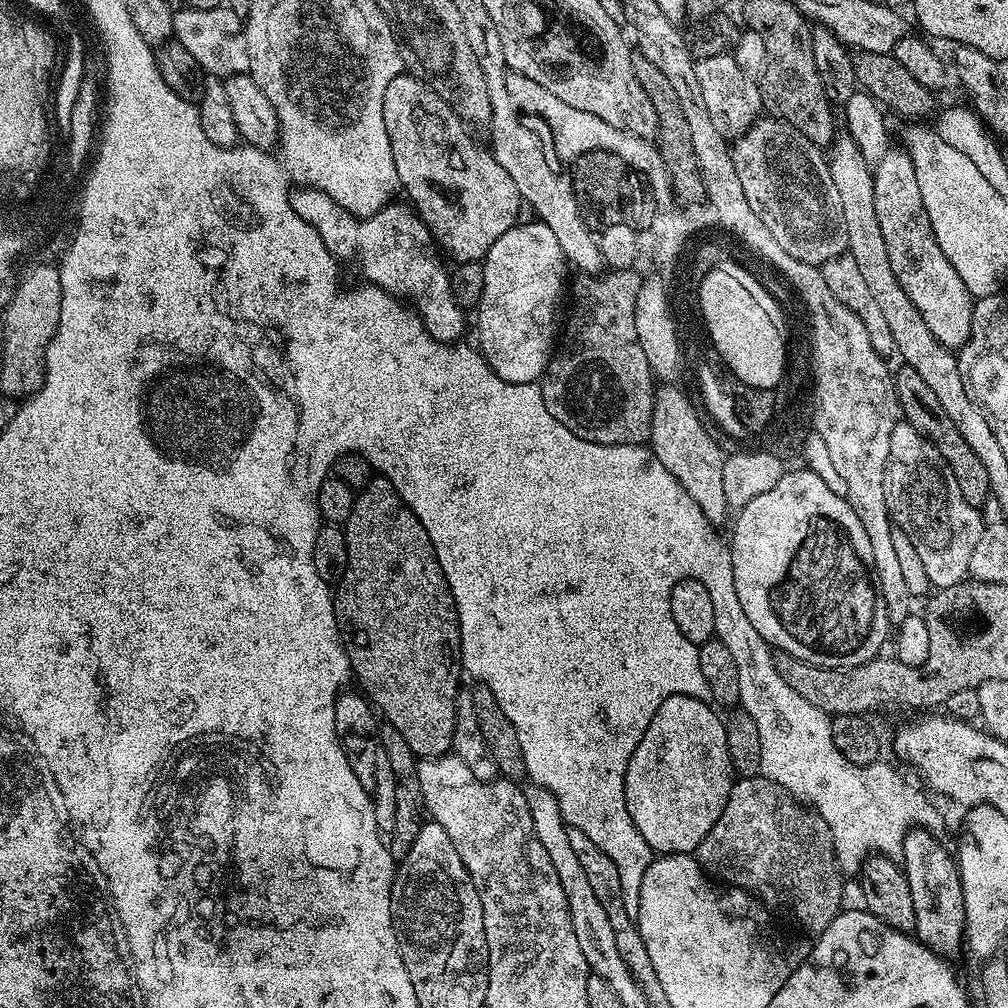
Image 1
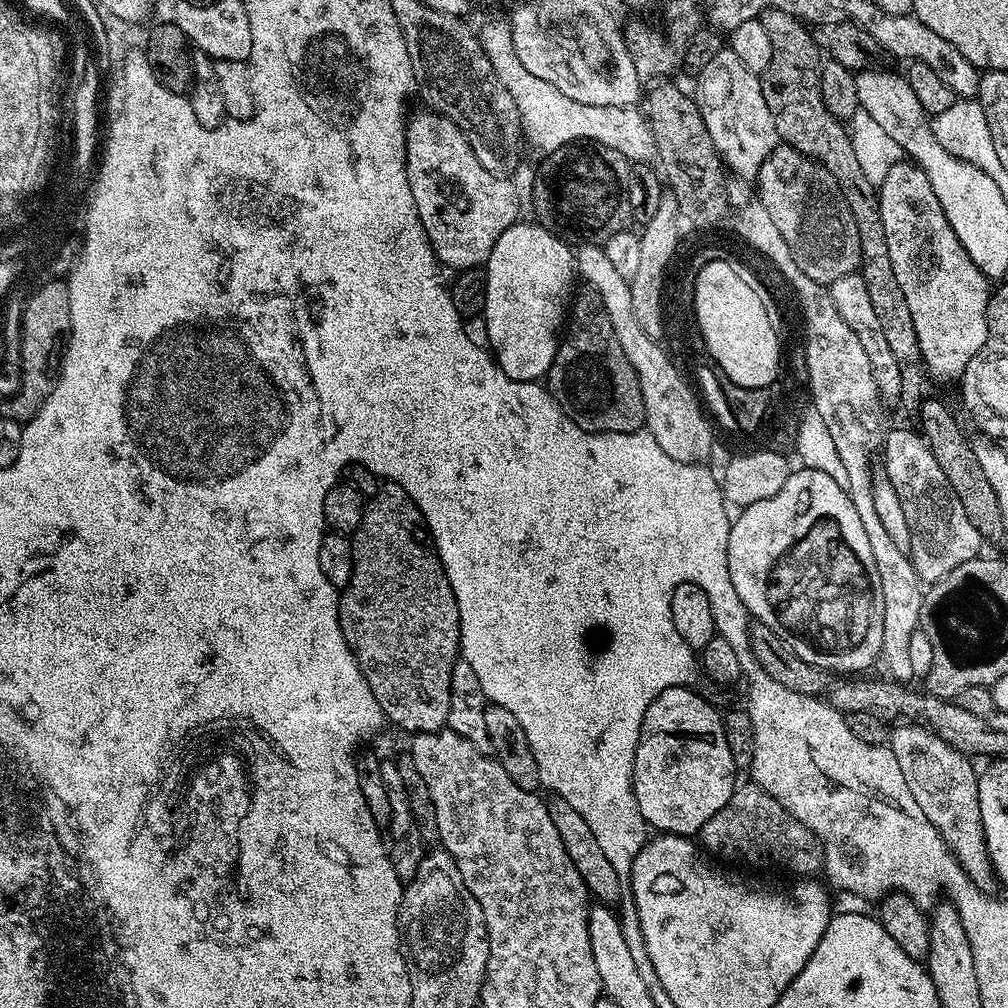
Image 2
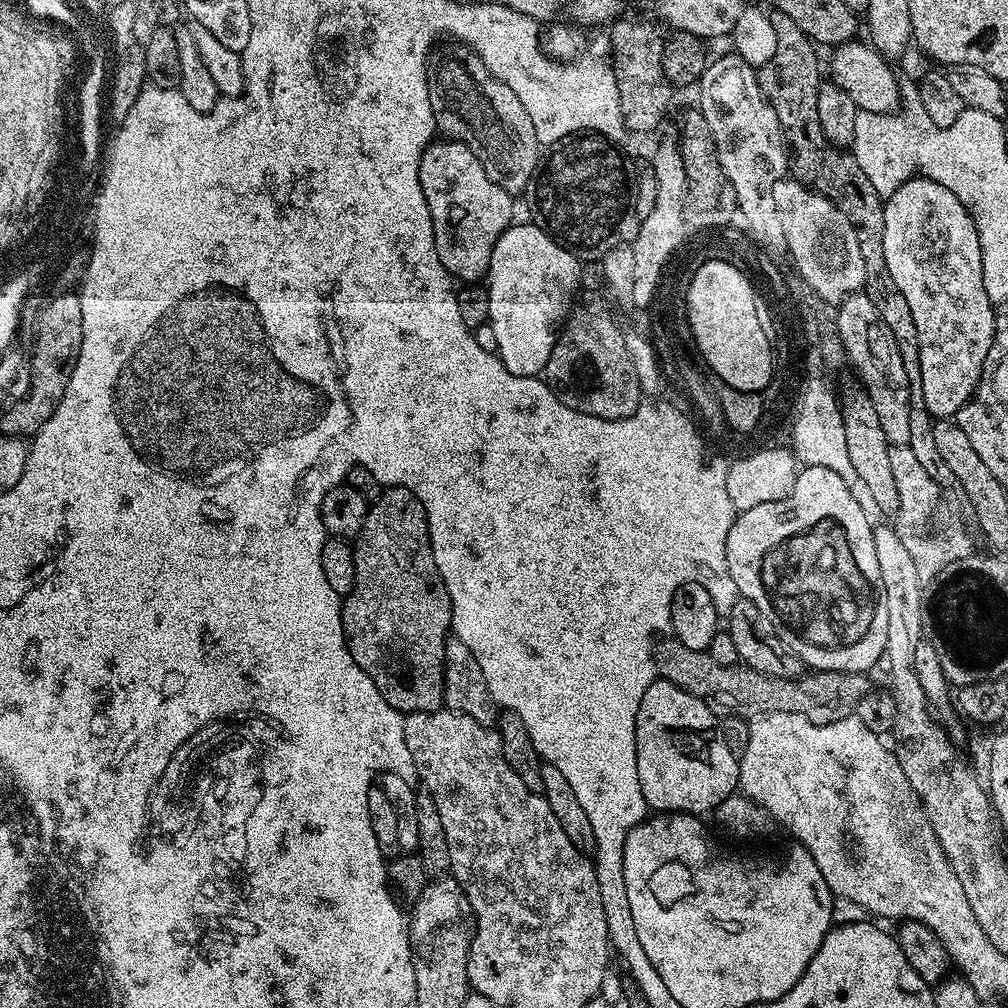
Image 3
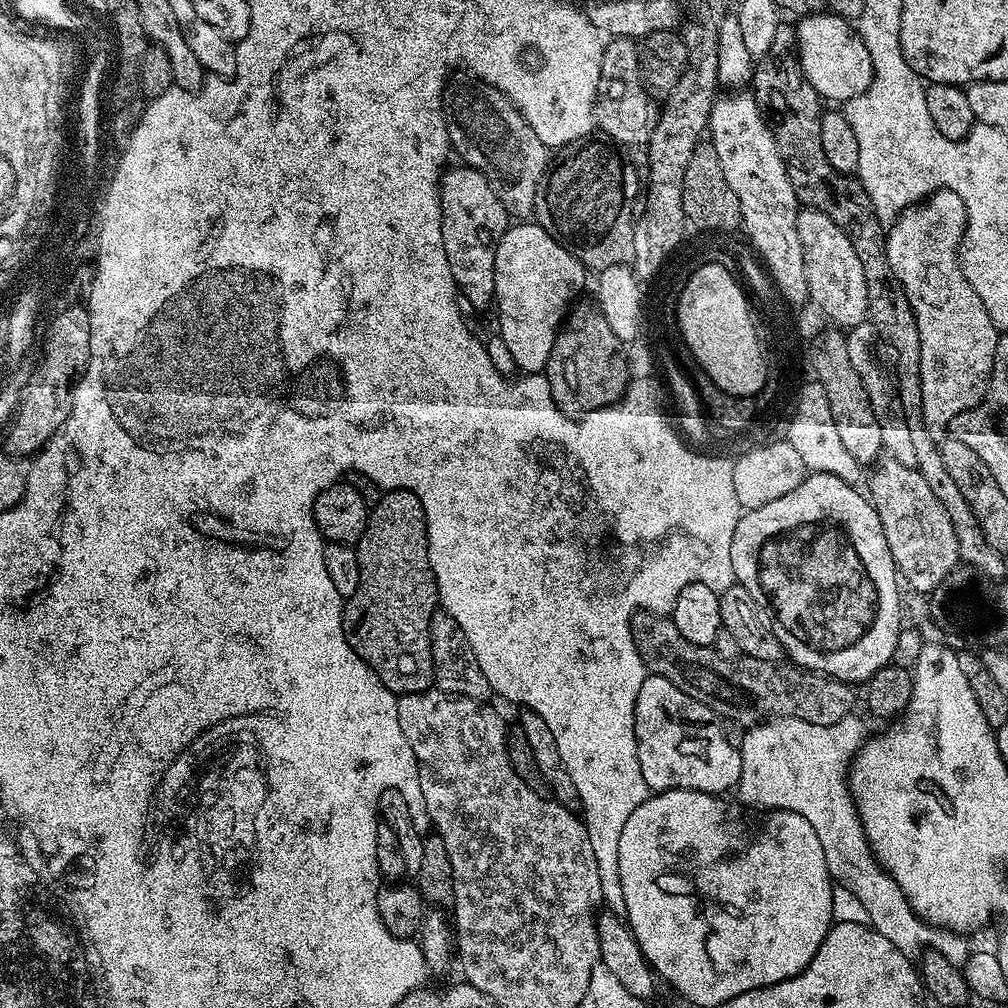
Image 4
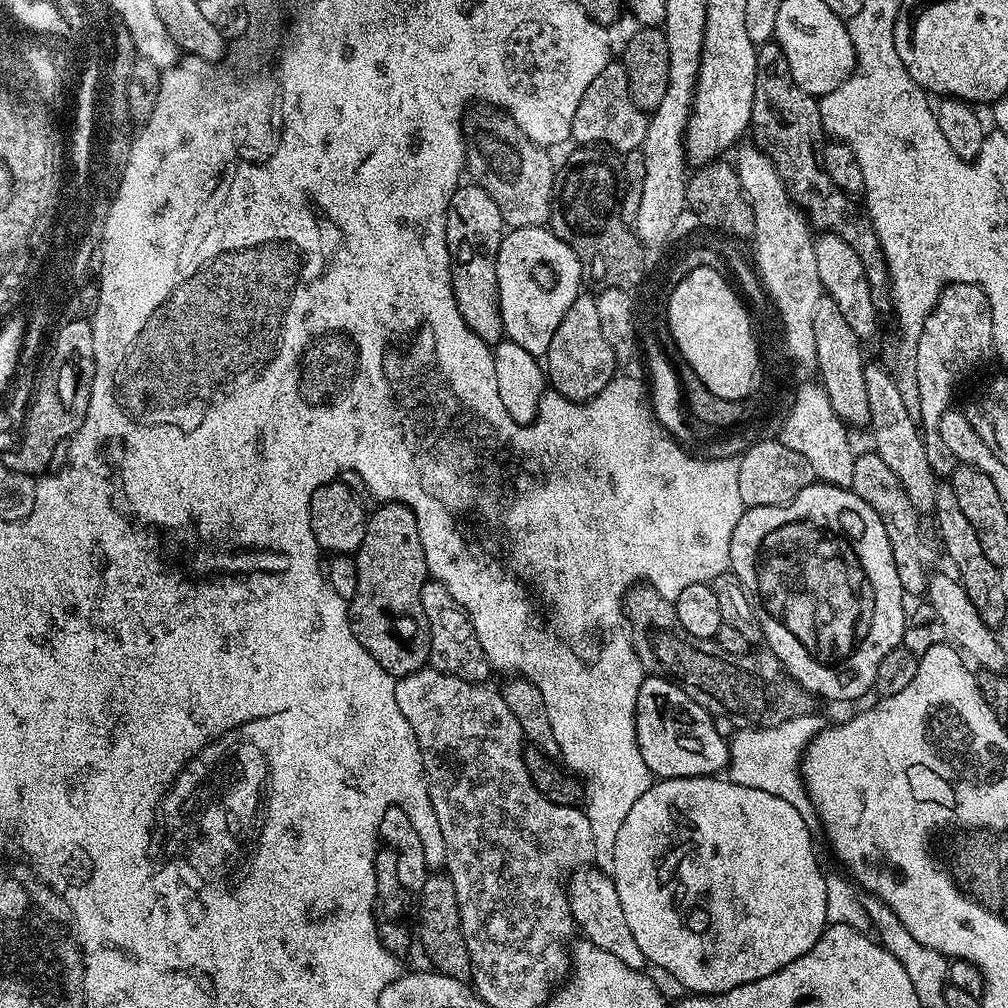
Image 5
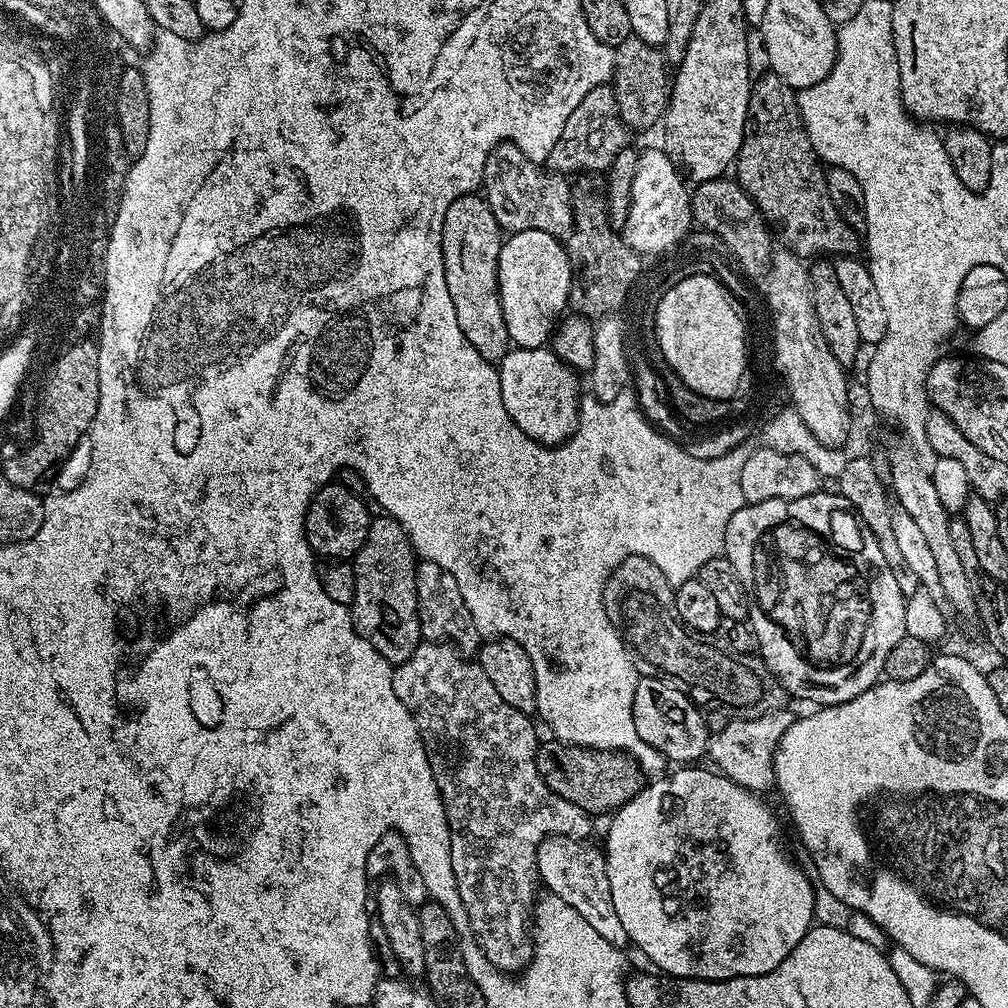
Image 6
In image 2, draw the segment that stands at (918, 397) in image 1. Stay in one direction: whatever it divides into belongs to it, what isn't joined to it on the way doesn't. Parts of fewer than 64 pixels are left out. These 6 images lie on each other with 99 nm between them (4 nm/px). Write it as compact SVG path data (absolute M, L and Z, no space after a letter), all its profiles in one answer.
M935 398L922 402L918 419L920 435L930 446L938 466L942 466L942 474L946 474L950 486L954 486L954 494L958 494L958 502L962 502L962 510L966 510L966 518L970 518L974 530L978 530L981 541L1002 539L1006 536L1006 530L1002 526L1002 510L998 507L998 497L994 495L994 489L990 487L982 466L978 466L978 458L974 458L969 433L966 434L960 429L955 414L942 401Z

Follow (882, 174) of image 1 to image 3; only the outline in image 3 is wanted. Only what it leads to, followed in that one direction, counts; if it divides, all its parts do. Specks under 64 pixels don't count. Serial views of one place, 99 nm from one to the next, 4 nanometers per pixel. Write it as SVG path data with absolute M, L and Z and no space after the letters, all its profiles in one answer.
M919 176L903 183L902 186L888 196L884 203L883 214L883 238L882 248L886 259L886 268L890 276L894 278L894 286L902 290L906 303L910 305L910 314L914 314L914 326L918 326L918 342L920 343L920 369L922 370L922 398L926 398L926 410L934 418L952 418L956 412L966 406L969 400L975 395L979 386L980 375L983 370L983 363L986 362L986 354L990 351L991 340L995 336L995 322L997 309L992 299L986 294L986 286L982 286L982 256L981 244L977 234L975 217L967 207L952 191L951 187Z

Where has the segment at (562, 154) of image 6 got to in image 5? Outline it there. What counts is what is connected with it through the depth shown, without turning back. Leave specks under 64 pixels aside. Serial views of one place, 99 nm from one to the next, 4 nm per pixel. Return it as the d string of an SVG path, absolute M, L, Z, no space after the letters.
M609 62L602 74L586 86L586 94L582 94L578 110L574 110L571 139L580 144L605 144L619 154L627 154L635 148L643 149L649 119L649 113L637 106L634 98L630 98L628 75L623 63Z

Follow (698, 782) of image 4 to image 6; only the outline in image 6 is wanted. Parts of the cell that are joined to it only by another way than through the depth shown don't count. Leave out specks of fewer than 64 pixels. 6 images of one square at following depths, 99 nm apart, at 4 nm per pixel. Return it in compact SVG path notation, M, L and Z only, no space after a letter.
M640 676L634 690L632 713L634 714L634 730L638 730L638 738L642 738L651 748L661 752L665 761L688 760L684 762L696 762L699 761L696 760L699 756L703 757L707 753L710 733L707 730L706 722L703 721L703 711L693 704L689 696L674 690L674 686L649 676Z

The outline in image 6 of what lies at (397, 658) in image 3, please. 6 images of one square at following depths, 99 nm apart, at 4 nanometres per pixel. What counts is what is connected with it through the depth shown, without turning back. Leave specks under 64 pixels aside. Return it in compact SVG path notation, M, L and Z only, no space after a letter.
M387 514L373 519L366 542L351 561L354 570L354 598L350 605L352 626L393 666L410 658L422 643L416 597L417 563L418 557L412 551L406 530Z

